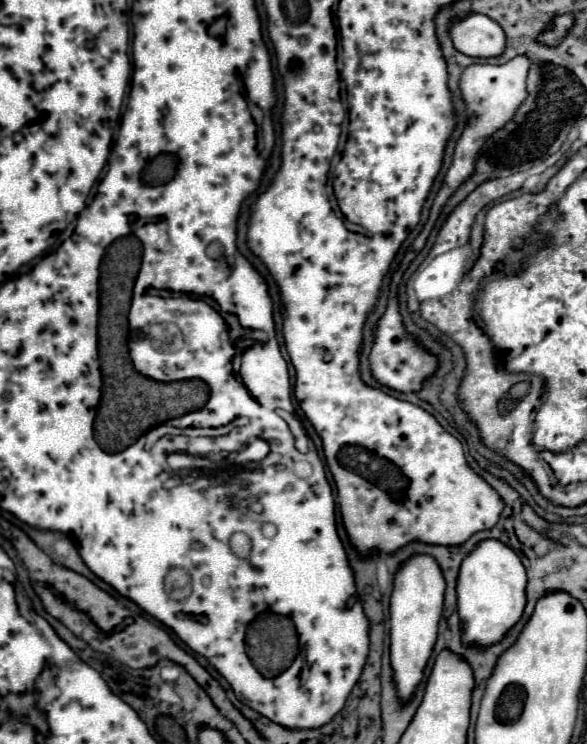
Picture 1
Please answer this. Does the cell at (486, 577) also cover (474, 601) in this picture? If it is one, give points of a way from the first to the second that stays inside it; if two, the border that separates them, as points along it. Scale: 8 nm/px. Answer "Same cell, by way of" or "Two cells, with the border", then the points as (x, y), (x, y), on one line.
Same cell, by way of (486, 591)

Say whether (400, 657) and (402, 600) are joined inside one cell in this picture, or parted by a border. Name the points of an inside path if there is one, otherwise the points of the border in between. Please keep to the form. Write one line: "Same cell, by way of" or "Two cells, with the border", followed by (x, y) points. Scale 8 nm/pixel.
Same cell, by way of (398, 629)

